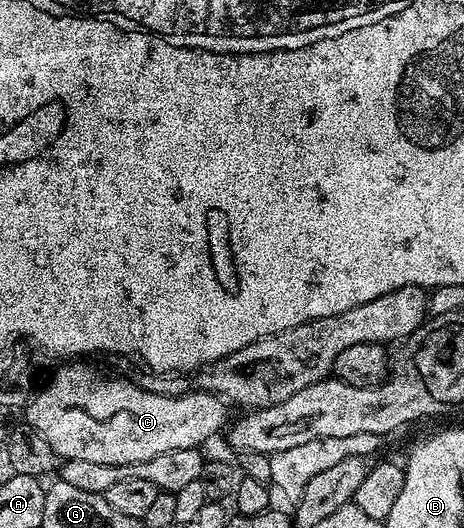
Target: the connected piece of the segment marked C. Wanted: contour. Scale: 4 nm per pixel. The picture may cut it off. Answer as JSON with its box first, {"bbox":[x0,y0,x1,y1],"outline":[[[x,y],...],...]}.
{"bbox":[26,363,229,465],"outline":[[[64,363],[60,370],[45,383],[44,386],[37,388],[33,392],[32,400],[26,406],[26,414],[28,413],[27,428],[32,429],[38,435],[42,435],[42,439],[46,439],[46,443],[50,443],[50,447],[54,447],[54,451],[64,461],[73,461],[74,459],[87,459],[89,463],[106,463],[107,465],[129,465],[130,463],[142,463],[146,459],[154,459],[154,455],[162,455],[162,451],[182,451],[183,449],[194,449],[203,446],[203,441],[208,441],[216,432],[223,430],[229,424],[228,417],[229,406],[223,397],[217,397],[214,393],[205,393],[203,391],[195,391],[196,393],[180,393],[177,397],[171,397],[168,393],[155,393],[152,389],[143,389],[140,385],[135,385],[132,381],[127,381],[124,377],[107,377],[104,373],[99,373],[96,369],[91,369],[88,365],[80,365],[84,363]]]}

